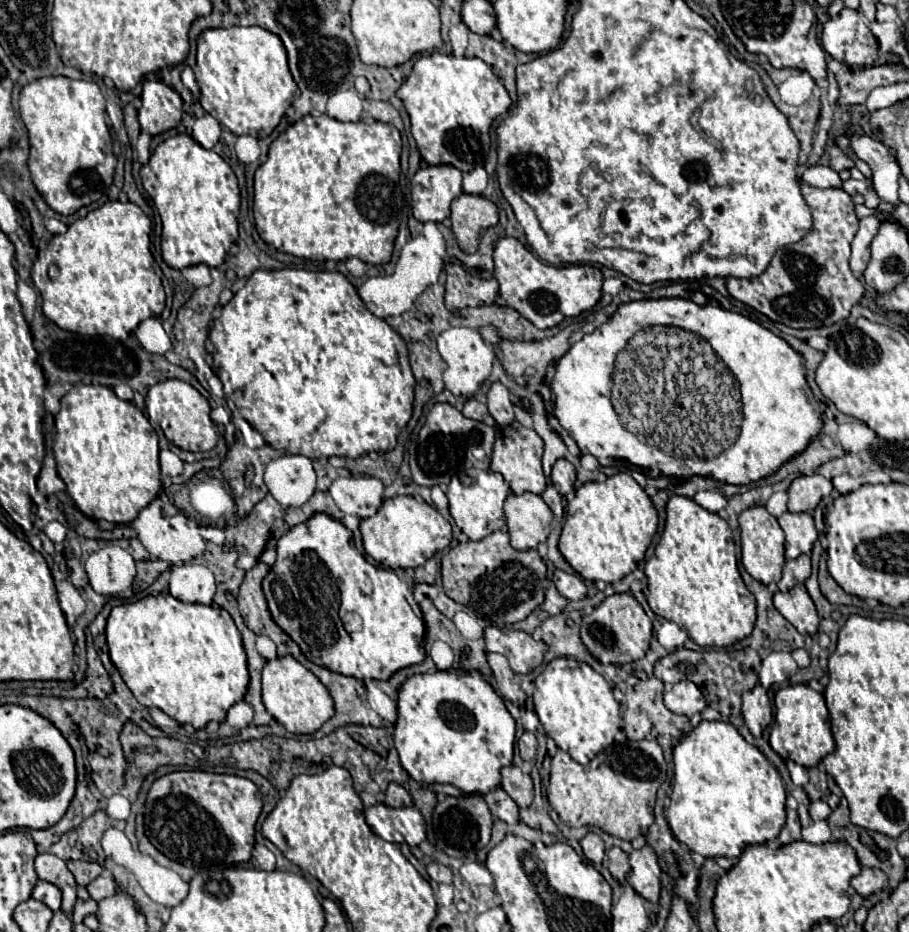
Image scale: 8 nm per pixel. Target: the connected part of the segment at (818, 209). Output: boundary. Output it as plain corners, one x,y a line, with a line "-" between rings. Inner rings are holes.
801,182
801,190
813,214
811,232
797,244
779,248
761,276
747,280
729,278
727,290
733,298
775,322
791,328
821,328
845,320
851,308
865,294
865,286
849,268
849,244
857,234
859,220
855,216
855,202
843,188
821,190
-
829,258
833,258
837,266
835,274
827,272

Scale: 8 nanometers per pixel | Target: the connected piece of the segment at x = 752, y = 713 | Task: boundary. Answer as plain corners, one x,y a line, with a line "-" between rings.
757,684
753,690
743,692
743,718
747,728
759,736
773,720
773,712
771,712
771,702
767,696
767,690

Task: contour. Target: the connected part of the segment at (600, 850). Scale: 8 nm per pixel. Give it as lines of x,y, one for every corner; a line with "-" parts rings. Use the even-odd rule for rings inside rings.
589,832
581,840
581,848
583,848
583,854
585,854
587,860
591,860
593,864
601,864
603,856
605,856
605,844
603,844
603,840
601,840
599,834

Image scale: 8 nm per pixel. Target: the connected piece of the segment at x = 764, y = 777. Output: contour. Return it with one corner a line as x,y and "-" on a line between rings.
703,720
699,726
695,726
687,736
683,736
681,744
675,746
673,750
673,762
675,762
675,784
673,784
673,794
671,794
671,804
667,810
667,822
673,830
673,834
677,836
679,842
683,842
689,850
705,856
705,858
717,858
717,856
727,856
727,858
739,858
739,854
743,852
743,848
747,844
765,844
773,838
779,836
779,830
785,824
785,802
787,799
787,791
783,786
783,780
777,772
777,768
773,764
769,764
769,760
751,744
745,742
745,738
737,732
737,728
731,722
707,722

